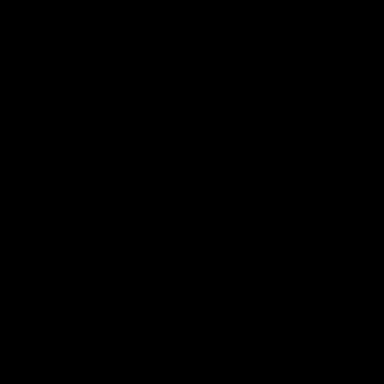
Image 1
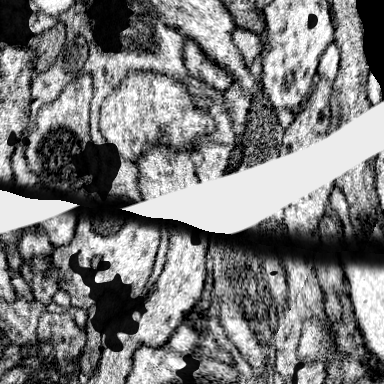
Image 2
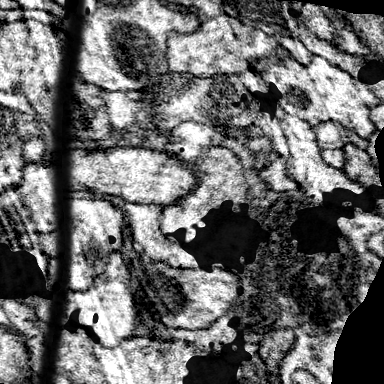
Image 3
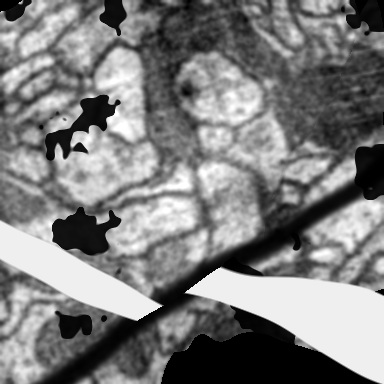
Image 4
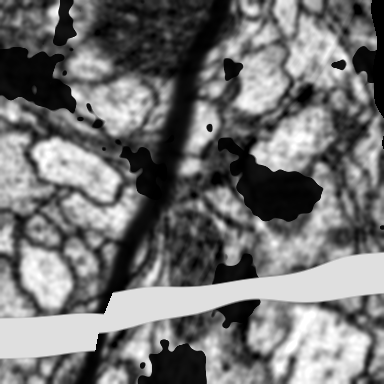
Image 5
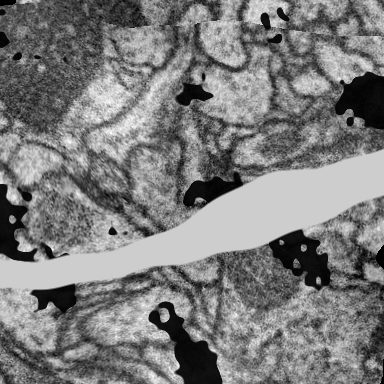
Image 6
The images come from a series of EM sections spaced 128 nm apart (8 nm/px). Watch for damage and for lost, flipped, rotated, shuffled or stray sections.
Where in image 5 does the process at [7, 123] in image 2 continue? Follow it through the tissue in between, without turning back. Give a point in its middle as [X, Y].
[13, 187]

